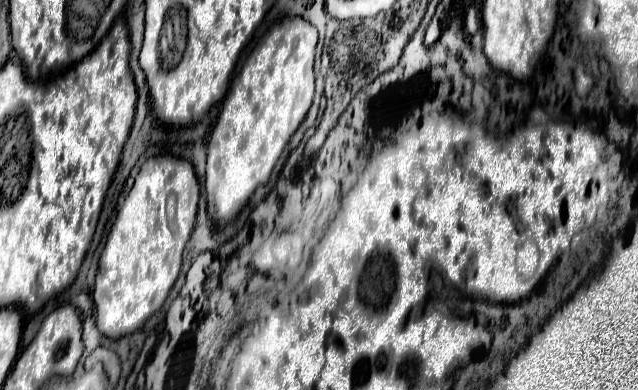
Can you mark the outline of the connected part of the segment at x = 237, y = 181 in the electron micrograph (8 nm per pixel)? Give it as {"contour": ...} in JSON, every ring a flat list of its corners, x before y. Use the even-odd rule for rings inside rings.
{"contour":[[284,18,276,22,254,48,254,52,244,62,240,74,232,80,232,86,222,102,216,126,208,142,208,162,206,162,206,194,208,194,208,214,214,222,226,224,238,216,246,206,248,198,256,186,266,184,274,164,278,162,282,150,286,148,292,134,304,120,312,96,314,96,314,48,318,32,304,18]]}

